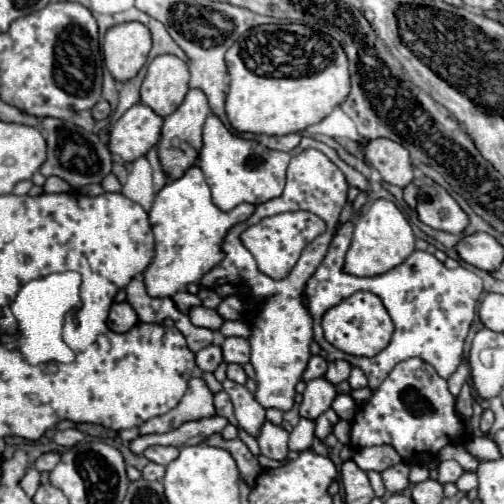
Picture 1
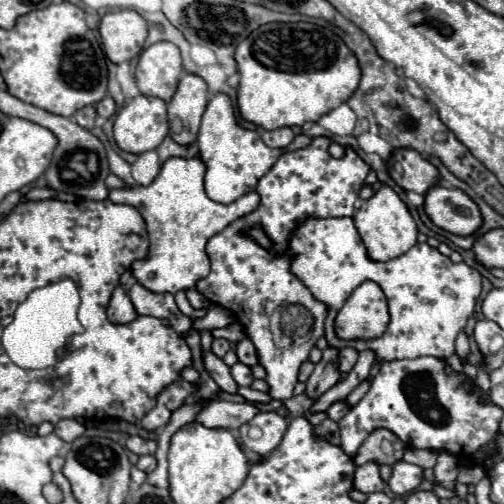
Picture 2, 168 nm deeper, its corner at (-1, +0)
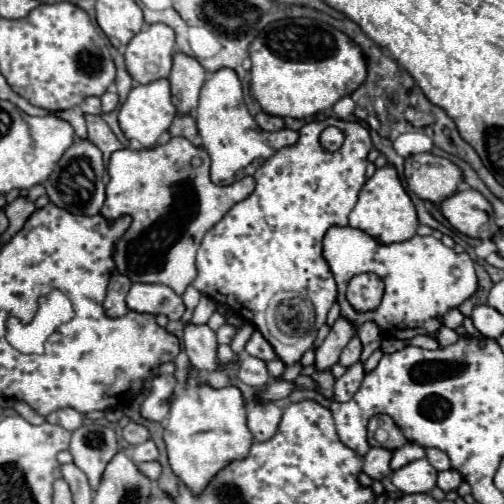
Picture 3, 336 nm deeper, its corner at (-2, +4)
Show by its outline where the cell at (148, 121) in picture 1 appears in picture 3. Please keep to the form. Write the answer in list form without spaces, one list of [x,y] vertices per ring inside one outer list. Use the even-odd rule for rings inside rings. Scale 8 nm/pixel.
[[[160,78],[150,84],[138,84],[130,90],[126,102],[120,106],[118,122],[128,140],[138,140],[144,148],[150,148],[152,144],[156,144],[160,134],[168,130],[176,112],[178,110],[172,104],[172,94],[170,94],[170,82],[166,78]]]

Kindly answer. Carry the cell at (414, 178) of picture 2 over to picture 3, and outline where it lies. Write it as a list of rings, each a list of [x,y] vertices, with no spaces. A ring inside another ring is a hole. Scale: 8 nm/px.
[[[416,154],[414,160],[420,162],[420,168],[414,170],[408,178],[408,188],[420,200],[440,204],[460,190],[460,184],[464,182],[462,170],[448,158],[434,154]]]

